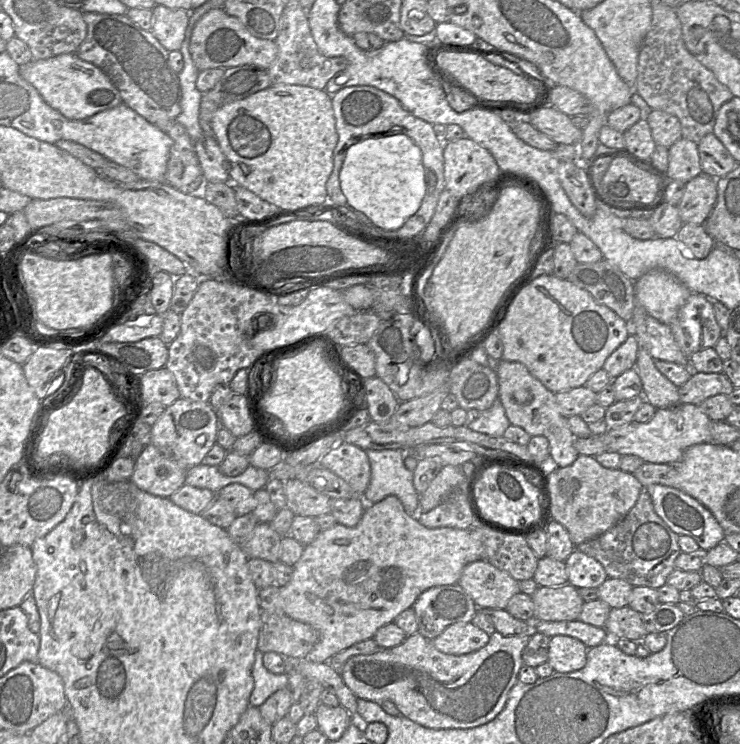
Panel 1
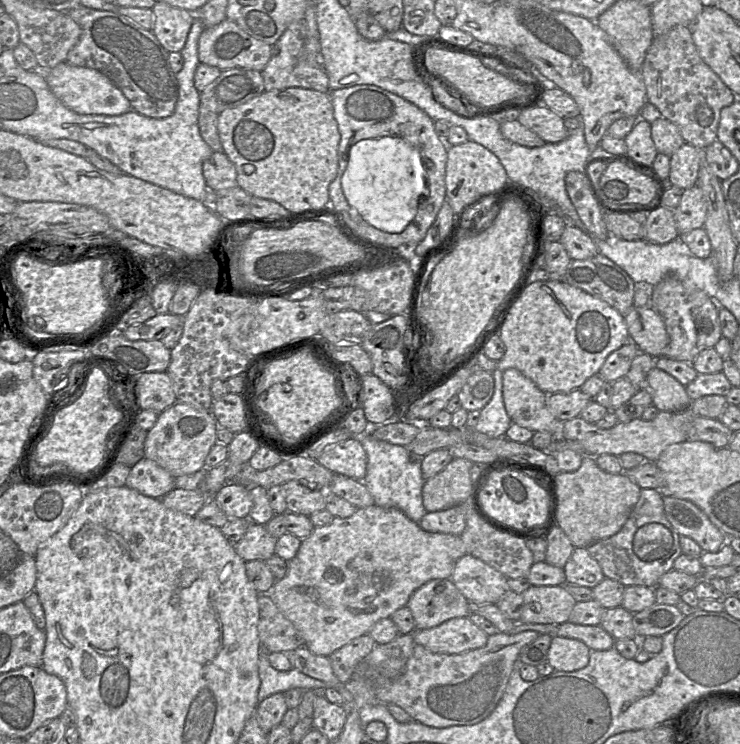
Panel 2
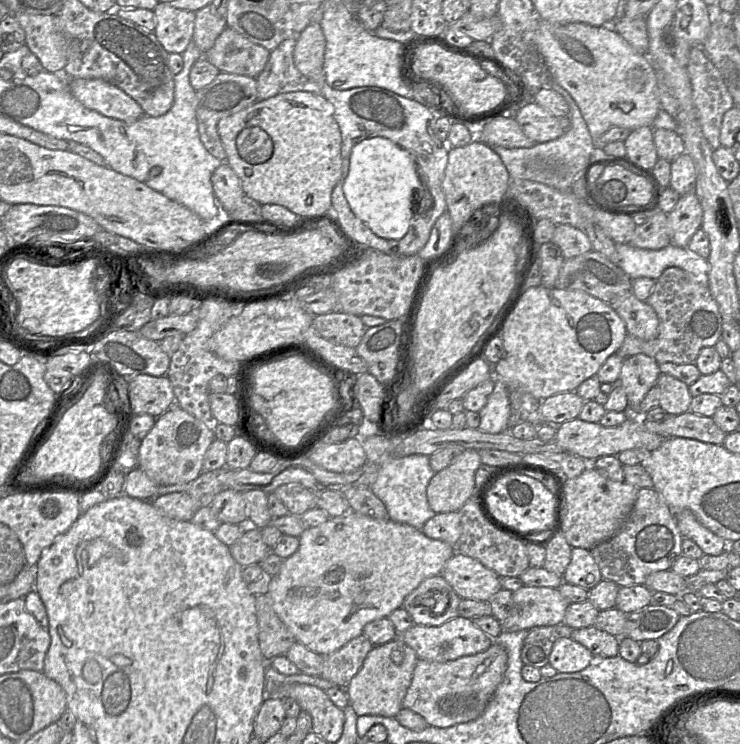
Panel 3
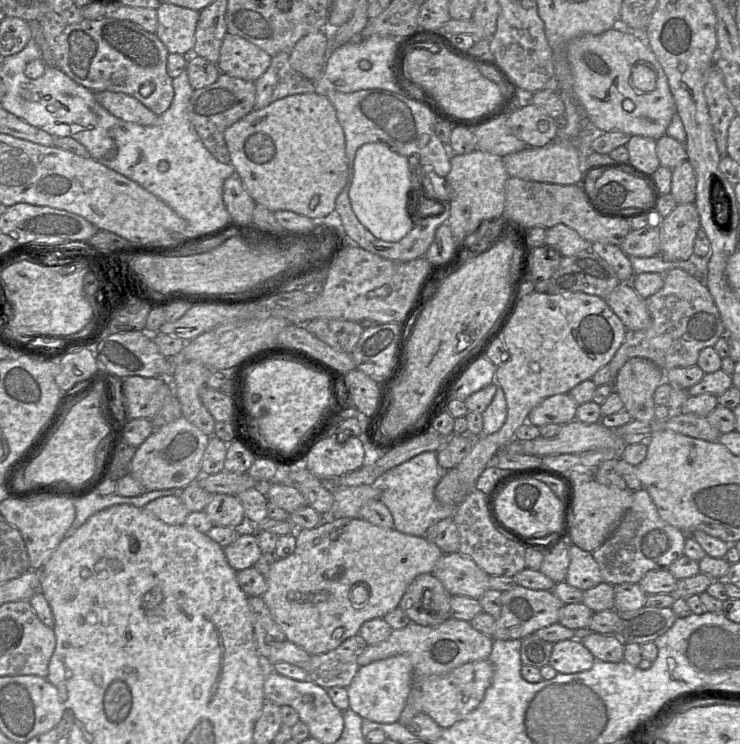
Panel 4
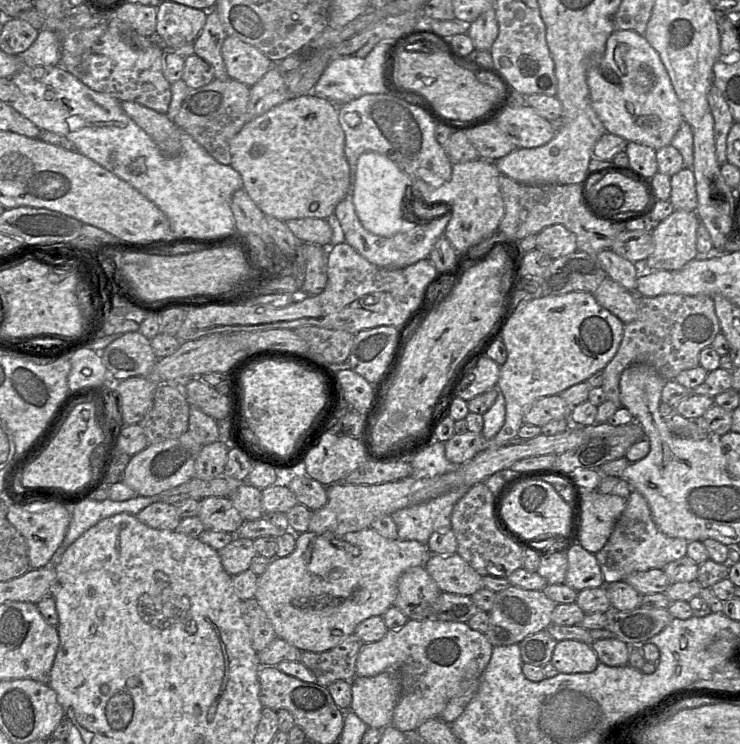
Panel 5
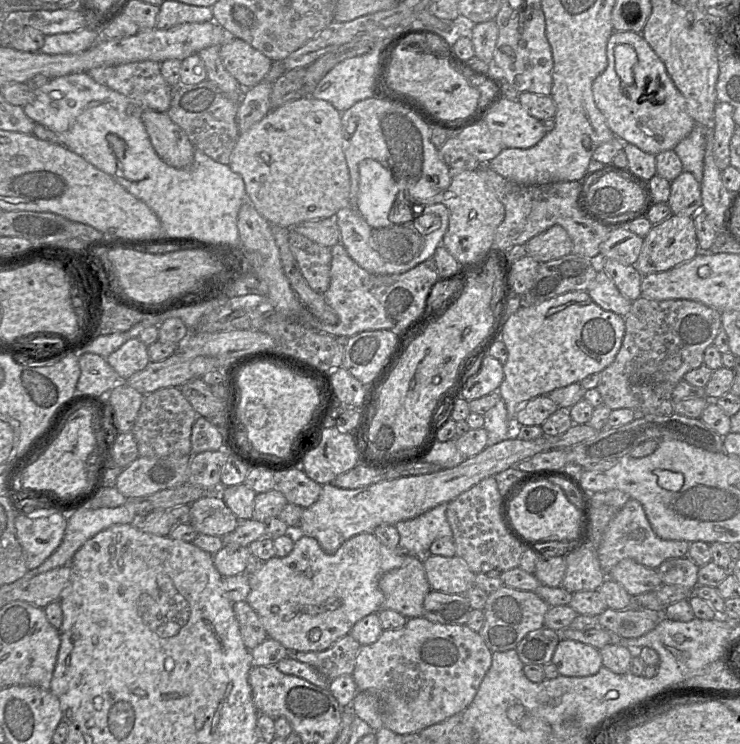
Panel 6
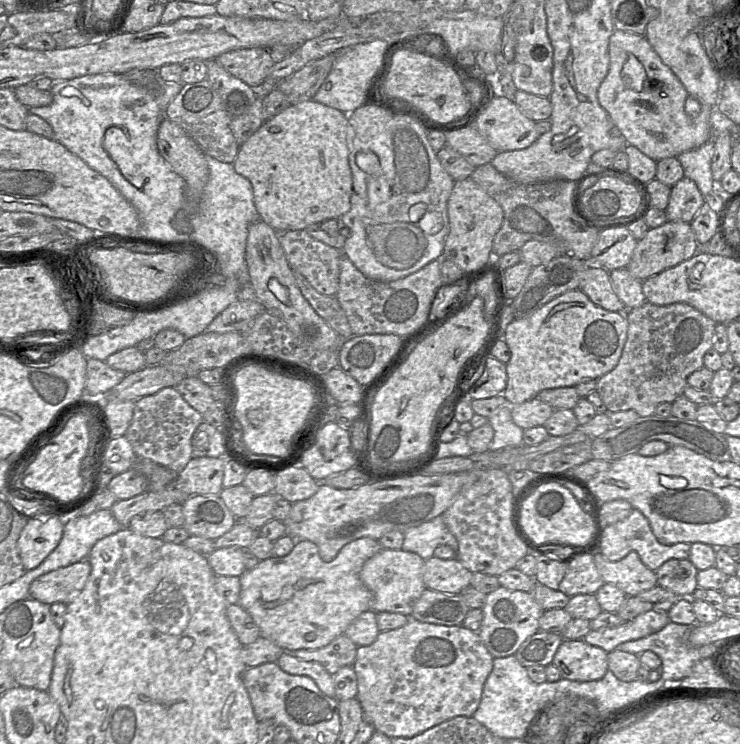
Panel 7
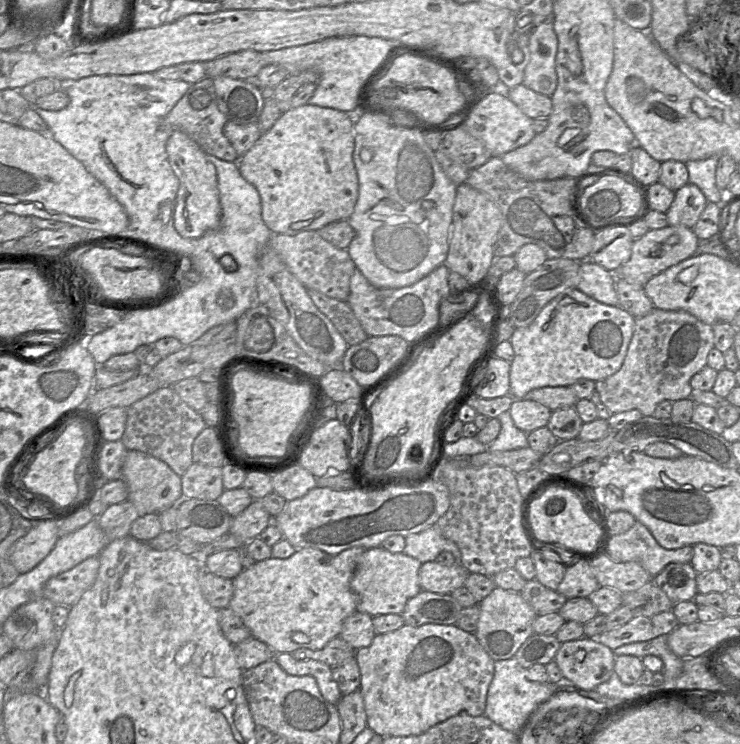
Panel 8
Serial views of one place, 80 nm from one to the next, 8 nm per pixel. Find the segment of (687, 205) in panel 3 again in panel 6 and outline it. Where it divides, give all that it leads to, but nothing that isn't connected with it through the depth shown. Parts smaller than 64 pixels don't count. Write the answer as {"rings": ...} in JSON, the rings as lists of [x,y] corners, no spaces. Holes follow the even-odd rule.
{"rings":[[[672,214],[664,221],[652,226],[643,238],[641,252],[633,265],[641,275],[664,272],[692,260],[699,252],[694,218]]]}

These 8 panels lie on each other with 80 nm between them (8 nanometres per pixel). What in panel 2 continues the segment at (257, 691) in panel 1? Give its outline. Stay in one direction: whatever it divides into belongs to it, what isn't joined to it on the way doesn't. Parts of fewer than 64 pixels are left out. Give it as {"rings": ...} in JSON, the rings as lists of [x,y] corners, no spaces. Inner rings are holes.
{"rings":[[[260,652],[258,658],[258,674],[260,679],[258,689],[259,702],[273,694],[284,693],[294,688],[320,693],[323,693],[325,689],[331,688],[326,683],[306,676],[295,669],[289,671],[275,670],[269,664],[267,655]]]}

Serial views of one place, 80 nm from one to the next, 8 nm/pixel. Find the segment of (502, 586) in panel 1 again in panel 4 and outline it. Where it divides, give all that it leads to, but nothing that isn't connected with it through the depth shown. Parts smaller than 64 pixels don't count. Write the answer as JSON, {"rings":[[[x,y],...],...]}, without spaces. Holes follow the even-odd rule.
{"rings":[[[460,552],[443,554],[436,562],[432,575],[451,596],[462,595],[479,600],[490,589],[489,574]]]}

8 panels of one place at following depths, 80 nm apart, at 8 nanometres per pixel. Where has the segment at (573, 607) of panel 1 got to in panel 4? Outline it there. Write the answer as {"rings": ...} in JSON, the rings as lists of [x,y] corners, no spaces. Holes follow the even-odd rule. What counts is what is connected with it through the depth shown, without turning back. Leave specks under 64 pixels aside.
{"rings":[[[516,585],[501,596],[502,610],[496,619],[493,640],[523,639],[537,630],[558,623],[559,612],[564,603],[548,590],[533,590]]]}

